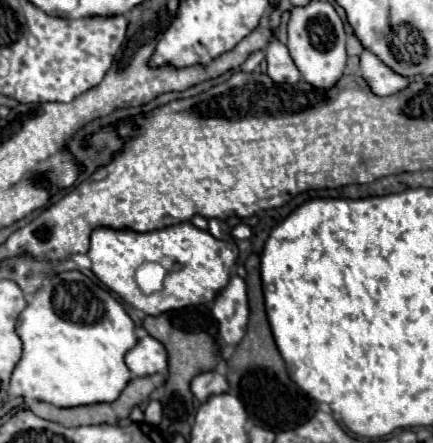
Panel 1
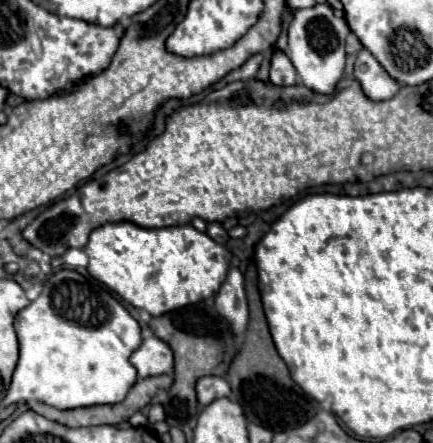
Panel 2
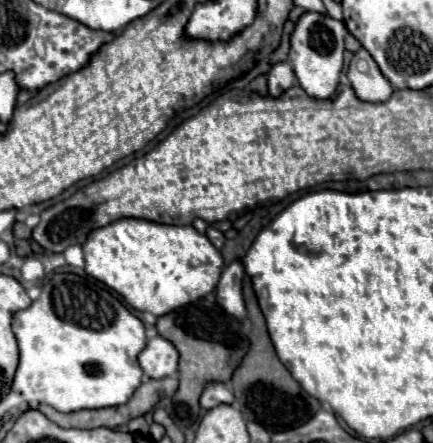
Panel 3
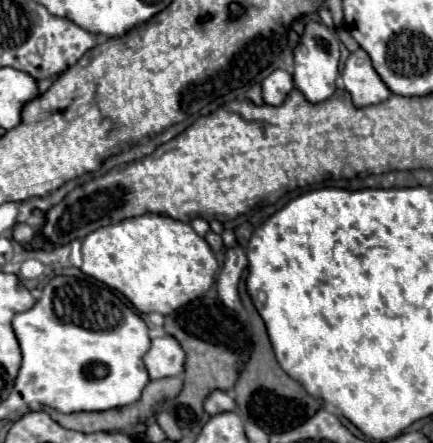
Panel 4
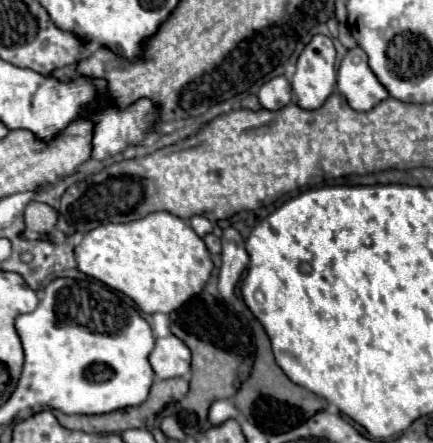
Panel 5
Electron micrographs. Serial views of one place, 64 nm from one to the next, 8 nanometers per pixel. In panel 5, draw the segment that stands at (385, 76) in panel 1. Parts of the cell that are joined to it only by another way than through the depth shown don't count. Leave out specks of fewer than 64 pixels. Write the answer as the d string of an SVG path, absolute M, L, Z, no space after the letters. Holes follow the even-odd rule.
M352 48L338 68L338 90L354 110L370 110L388 98L388 90L376 80L362 48Z

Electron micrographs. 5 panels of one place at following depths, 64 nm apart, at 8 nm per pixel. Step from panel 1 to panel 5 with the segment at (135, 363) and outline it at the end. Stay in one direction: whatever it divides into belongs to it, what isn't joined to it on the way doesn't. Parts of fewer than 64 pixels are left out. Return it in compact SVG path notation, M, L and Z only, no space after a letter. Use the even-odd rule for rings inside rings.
M176 336L156 338L156 346L148 356L156 378L176 378L190 374L190 350Z

